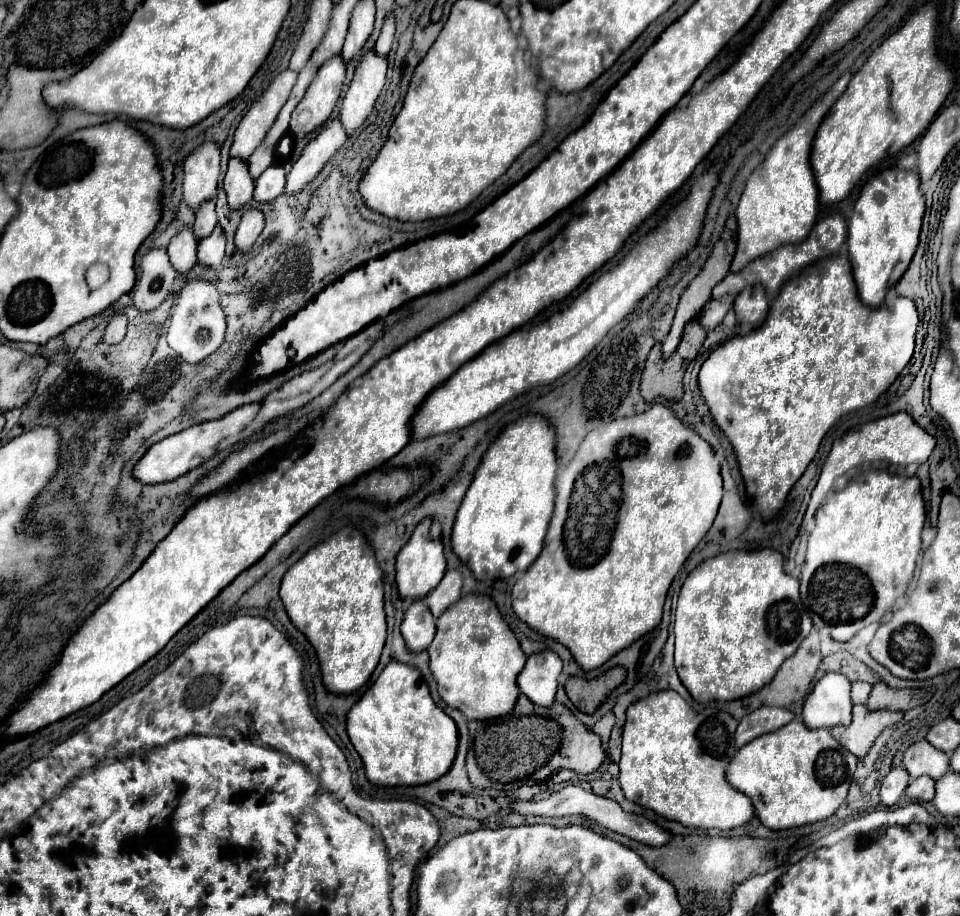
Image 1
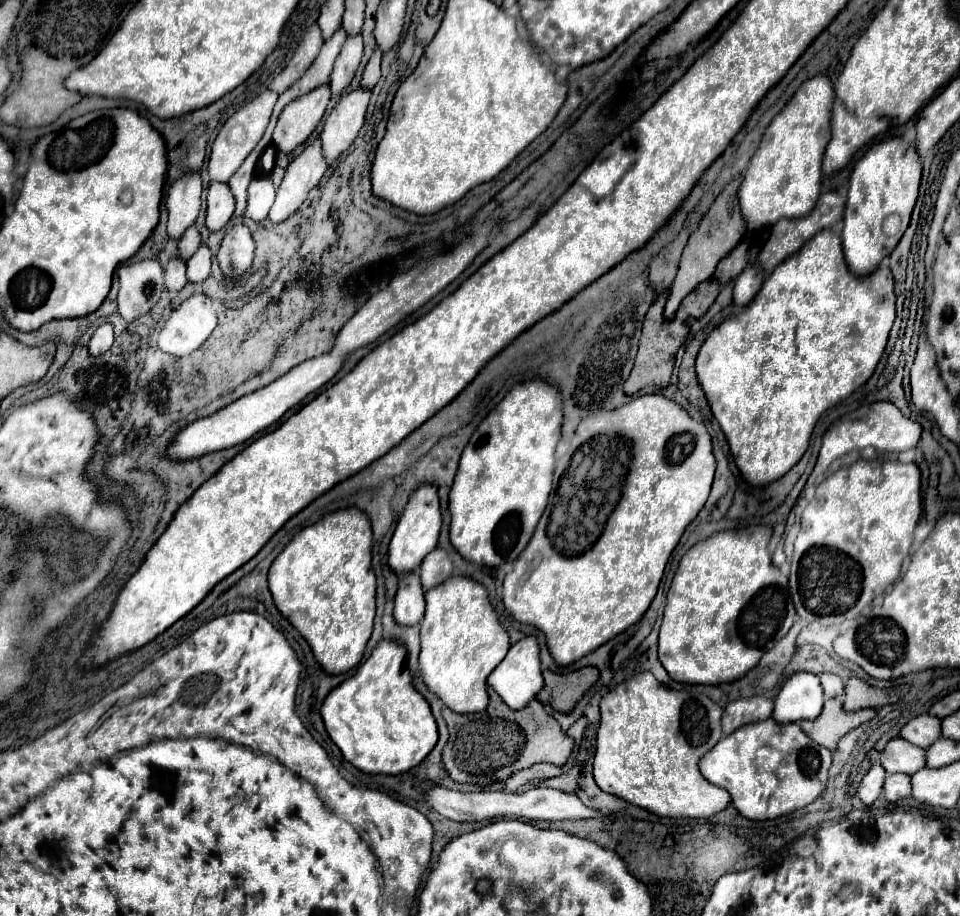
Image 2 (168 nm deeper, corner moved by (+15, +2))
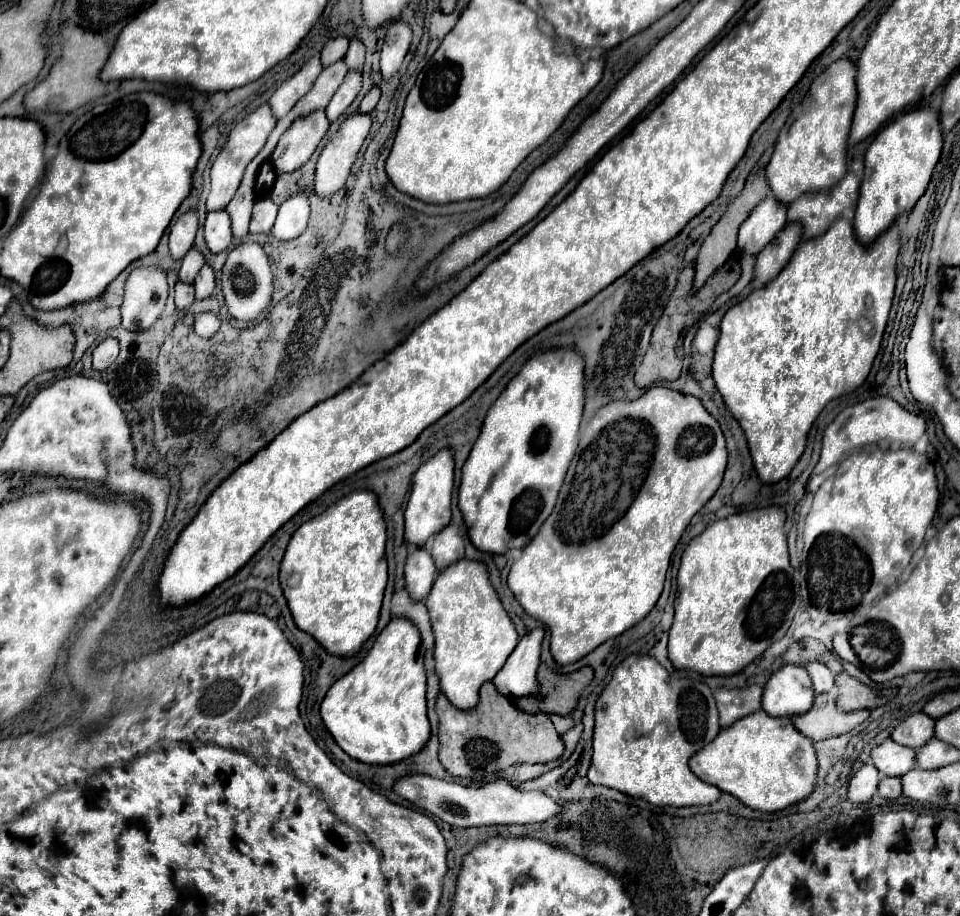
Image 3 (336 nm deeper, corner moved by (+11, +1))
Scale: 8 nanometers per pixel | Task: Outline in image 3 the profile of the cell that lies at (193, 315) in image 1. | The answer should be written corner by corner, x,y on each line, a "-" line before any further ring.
203,313
203,315
199,315
199,317
195,317
195,333
199,335
199,337
205,337
205,339
209,339
209,337
213,337
217,331
219,331
219,325
221,325
221,319
217,317
217,315
213,315
213,313

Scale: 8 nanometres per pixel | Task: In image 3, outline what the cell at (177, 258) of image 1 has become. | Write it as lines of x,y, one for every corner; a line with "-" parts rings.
177,281
177,285
175,285
175,307
179,311
185,311
185,309
191,307
193,301
195,301
195,289
193,289
193,285

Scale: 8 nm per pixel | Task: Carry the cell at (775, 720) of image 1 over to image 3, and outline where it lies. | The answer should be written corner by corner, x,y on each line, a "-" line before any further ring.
751,685
745,689
715,689
717,709
719,709
719,723
721,727
729,727
737,719
751,715
761,709
761,695
763,689
759,685

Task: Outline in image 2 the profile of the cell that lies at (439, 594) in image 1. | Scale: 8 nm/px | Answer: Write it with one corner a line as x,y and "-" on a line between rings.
435,548
421,564
419,568
419,578
421,578
421,586
423,590
431,590
439,584
443,584
451,574
453,574
453,564
447,556
447,552
443,548

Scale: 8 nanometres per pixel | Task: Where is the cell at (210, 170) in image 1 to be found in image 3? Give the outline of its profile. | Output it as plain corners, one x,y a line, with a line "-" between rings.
189,211
179,217
179,221
169,231
169,251
173,261
179,261
195,243
197,233
197,213

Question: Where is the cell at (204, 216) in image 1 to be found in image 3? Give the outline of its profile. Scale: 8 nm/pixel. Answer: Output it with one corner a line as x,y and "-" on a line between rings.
191,249
185,259
181,261
181,269
179,269
179,279
183,283
193,283
193,279
197,277
197,273
201,271
201,267
205,265
203,255
197,249

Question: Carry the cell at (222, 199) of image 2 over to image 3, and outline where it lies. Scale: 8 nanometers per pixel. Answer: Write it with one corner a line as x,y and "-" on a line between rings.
215,211
207,215
205,221
205,241
211,253
221,253
225,251
233,237
231,237
231,221
225,211

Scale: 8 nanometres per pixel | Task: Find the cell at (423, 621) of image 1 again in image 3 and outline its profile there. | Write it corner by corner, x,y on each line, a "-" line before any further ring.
413,547
405,563
405,583
407,583
409,595
417,601
423,601
431,591
435,573
437,573
437,567
433,563
429,549

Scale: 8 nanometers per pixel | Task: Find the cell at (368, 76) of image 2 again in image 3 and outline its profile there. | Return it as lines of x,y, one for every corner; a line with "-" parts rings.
373,87
373,89
363,97
363,101
361,101
361,105
359,105
359,111
369,115
369,113
375,109
377,101
379,101
379,89
377,89
377,87

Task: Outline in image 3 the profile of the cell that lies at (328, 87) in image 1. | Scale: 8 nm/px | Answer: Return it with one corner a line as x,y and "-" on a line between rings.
315,111
297,119
279,139
271,161
277,175
293,173
301,169
321,143
329,129
329,121
325,111

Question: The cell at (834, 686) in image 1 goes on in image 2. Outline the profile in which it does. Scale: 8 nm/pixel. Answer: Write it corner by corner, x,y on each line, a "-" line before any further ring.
797,672
777,694
773,720
779,724
791,724
817,718
821,714
823,702
825,698
819,676
811,672

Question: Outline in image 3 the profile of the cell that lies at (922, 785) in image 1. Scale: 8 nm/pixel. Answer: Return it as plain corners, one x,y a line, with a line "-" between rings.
881,777
879,795
885,799
895,799
901,795
901,777

